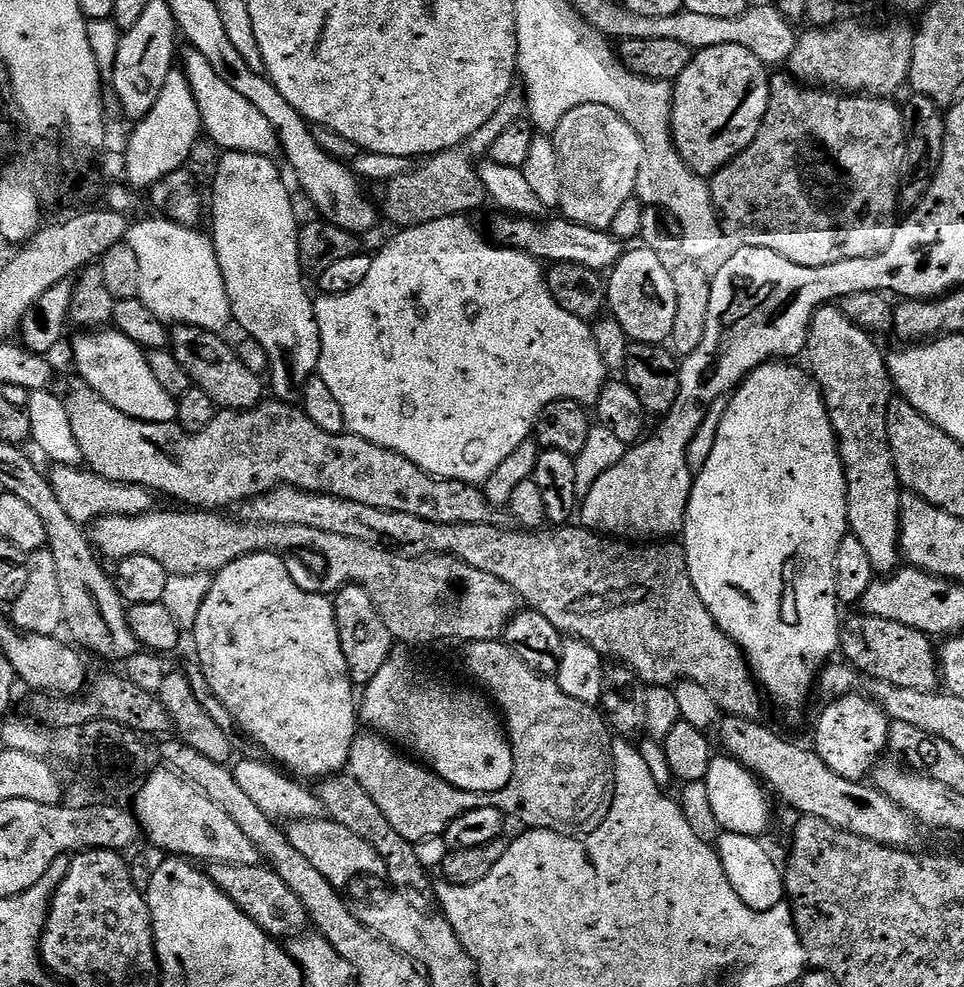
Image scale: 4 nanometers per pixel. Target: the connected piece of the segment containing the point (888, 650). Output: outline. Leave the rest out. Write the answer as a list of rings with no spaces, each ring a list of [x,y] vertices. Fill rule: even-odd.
[[[855,615],[843,621],[838,652],[857,673],[864,675],[865,672],[872,680],[890,682],[890,686],[902,686],[910,690],[931,692],[937,687],[938,656],[927,634],[910,626],[902,626],[902,622]]]

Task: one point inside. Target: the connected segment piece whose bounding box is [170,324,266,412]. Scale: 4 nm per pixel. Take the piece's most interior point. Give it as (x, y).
(213, 365)

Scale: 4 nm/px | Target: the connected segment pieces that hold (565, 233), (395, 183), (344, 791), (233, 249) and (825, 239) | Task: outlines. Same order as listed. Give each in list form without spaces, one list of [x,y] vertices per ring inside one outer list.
[[[496,214],[492,220],[490,236],[500,247],[516,248],[519,252],[527,252],[541,262],[586,266],[586,270],[594,270],[601,274],[611,270],[626,251],[625,245],[617,236],[612,235],[611,231],[582,226],[578,222],[563,218],[548,219]]]
[[[513,88],[508,92],[502,103],[499,104],[498,110],[496,110],[482,126],[474,130],[474,133],[470,134],[463,143],[448,151],[438,152],[434,156],[429,156],[421,163],[424,164],[421,168],[413,167],[405,176],[399,176],[398,178],[387,181],[386,188],[388,188],[388,197],[384,200],[384,210],[382,206],[383,215],[385,212],[385,214],[388,215],[389,222],[397,224],[395,227],[403,230],[406,228],[416,228],[419,224],[429,224],[430,222],[441,220],[447,216],[472,214],[475,208],[480,208],[484,204],[487,205],[489,203],[488,191],[486,190],[486,186],[482,186],[482,178],[480,177],[477,165],[475,163],[471,164],[470,160],[472,156],[476,156],[475,158],[481,157],[483,155],[483,153],[481,153],[482,146],[484,146],[484,148],[492,147],[495,139],[497,139],[503,131],[508,130],[516,120],[521,119],[525,115],[525,112],[525,93],[521,89]]]
[[[337,774],[323,777],[315,785],[314,791],[327,819],[346,826],[346,830],[354,830],[354,834],[358,834],[362,842],[370,842],[370,846],[384,860],[387,879],[392,879],[394,883],[401,884],[404,888],[413,888],[416,892],[427,890],[430,872],[418,862],[418,855],[415,854],[416,844],[402,838],[402,834],[398,834],[398,830],[390,826],[390,821],[383,816],[382,810],[378,810],[374,798],[370,798],[370,794],[362,790],[362,785],[352,775]]]
[[[224,152],[216,177],[212,180],[212,245],[222,270],[222,282],[226,282],[226,294],[232,307],[232,319],[244,331],[249,340],[258,342],[268,355],[266,373],[270,392],[285,404],[296,404],[301,399],[306,382],[320,366],[320,331],[316,321],[313,297],[308,297],[304,285],[305,273],[300,266],[298,238],[300,228],[296,224],[296,212],[292,209],[292,196],[276,169],[272,156],[259,156],[249,152]]]
[[[773,75],[770,80],[770,102],[766,106],[766,118],[762,118],[762,126],[758,130],[758,134],[754,138],[754,142],[750,142],[750,146],[746,146],[746,150],[742,150],[734,157],[729,164],[722,166],[716,171],[715,176],[710,180],[710,199],[713,202],[713,208],[717,214],[717,220],[720,223],[723,235],[733,240],[733,245],[741,248],[757,248],[758,250],[774,250],[774,254],[782,254],[782,258],[790,258],[790,262],[794,262],[798,266],[830,266],[830,262],[842,262],[850,258],[870,258],[882,254],[886,250],[886,246],[890,246],[896,233],[898,223],[898,209],[900,208],[900,168],[904,165],[906,158],[906,142],[908,141],[908,131],[904,125],[904,113],[901,105],[891,104],[893,101],[888,98],[878,96],[870,96],[867,94],[841,94],[835,90],[825,90],[820,86],[805,86],[803,83],[797,82],[791,75],[784,76]]]

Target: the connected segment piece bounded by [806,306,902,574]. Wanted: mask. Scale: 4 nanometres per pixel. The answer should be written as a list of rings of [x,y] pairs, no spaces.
[[[825,306],[814,314],[808,327],[806,356],[808,352],[807,371],[816,382],[817,388],[824,395],[824,405],[828,408],[828,417],[836,435],[840,450],[840,461],[846,478],[846,498],[848,499],[848,531],[862,542],[866,554],[870,557],[872,569],[877,574],[891,574],[901,563],[900,555],[900,497],[902,485],[888,441],[886,414],[890,402],[894,399],[892,376],[888,373],[885,353],[875,344],[873,337],[862,331],[839,306]]]

